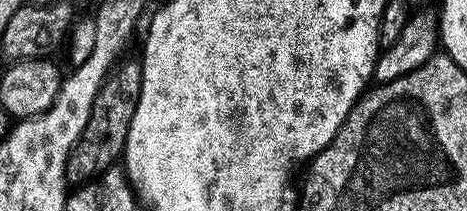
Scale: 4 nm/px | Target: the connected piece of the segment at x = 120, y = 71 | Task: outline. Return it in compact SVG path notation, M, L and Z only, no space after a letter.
M140 61L117 64L105 75L105 82L91 104L91 116L87 116L87 128L79 136L69 154L65 177L73 184L89 184L114 165L124 155L127 144L127 128L131 128L131 116L135 116L135 104L139 104L139 92L143 92L143 72Z

